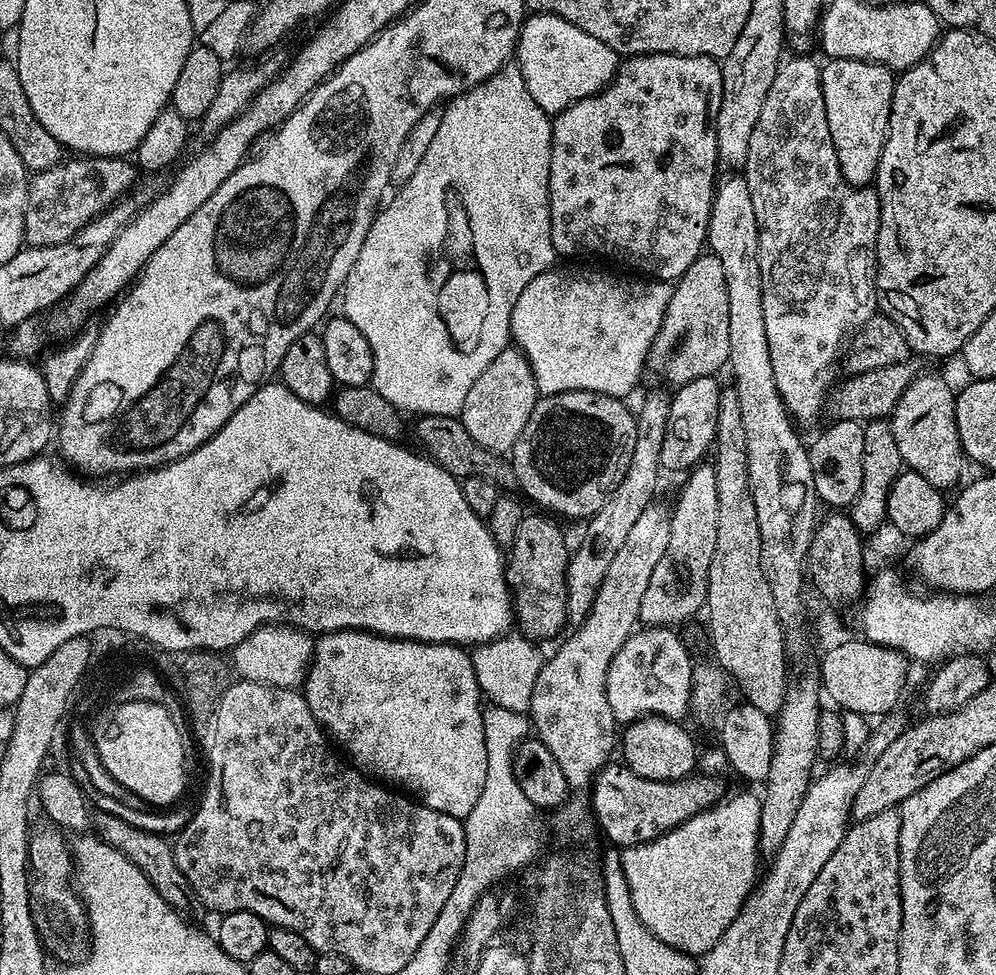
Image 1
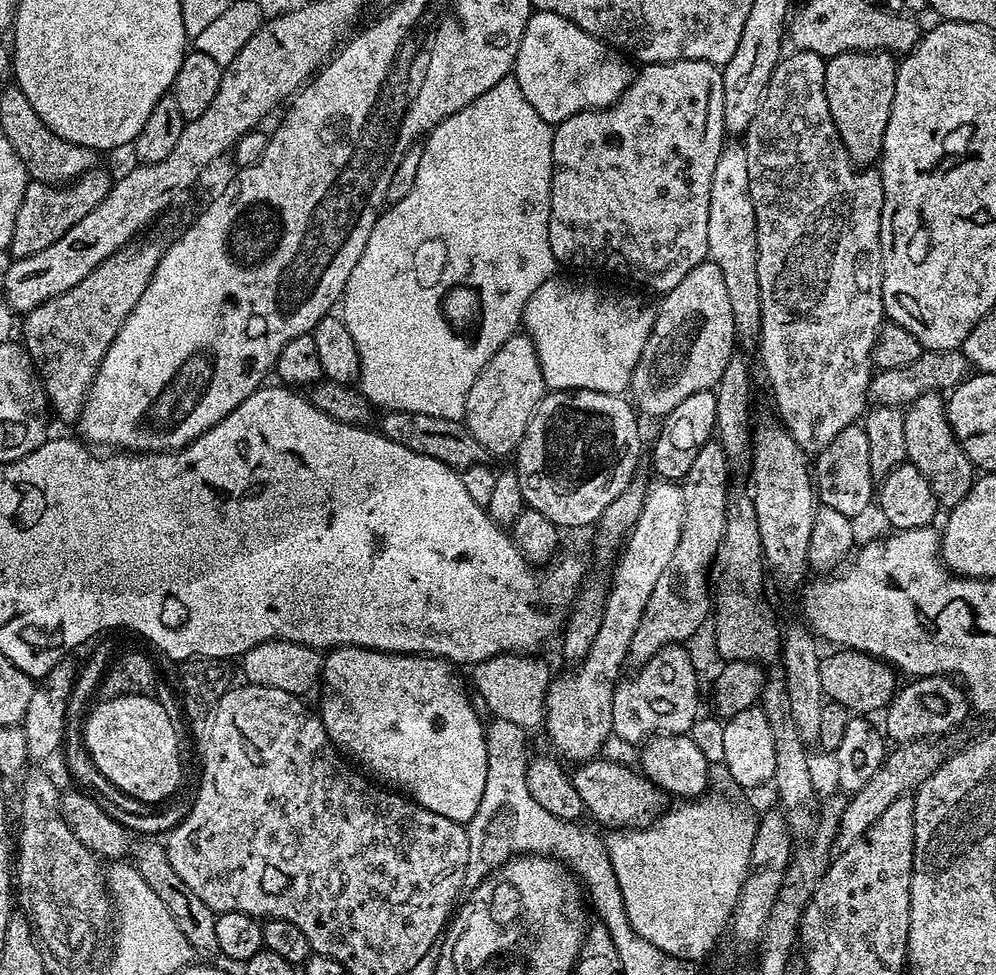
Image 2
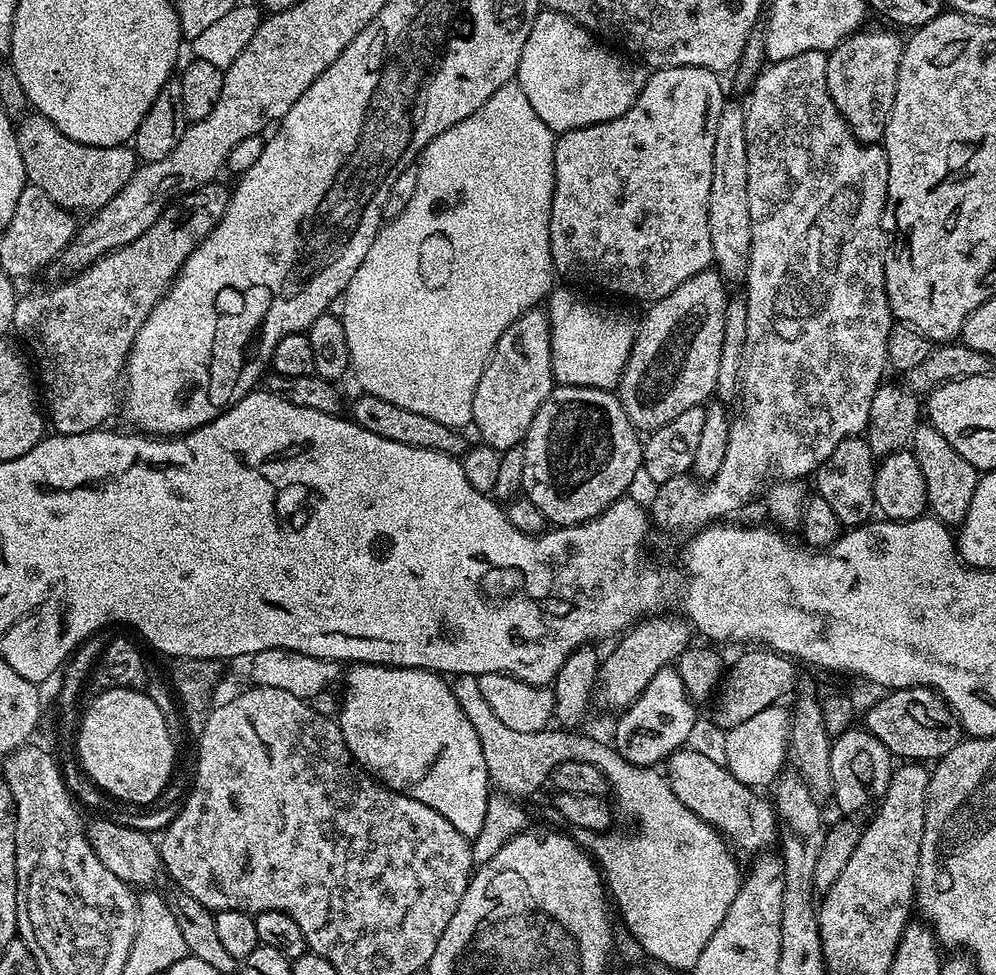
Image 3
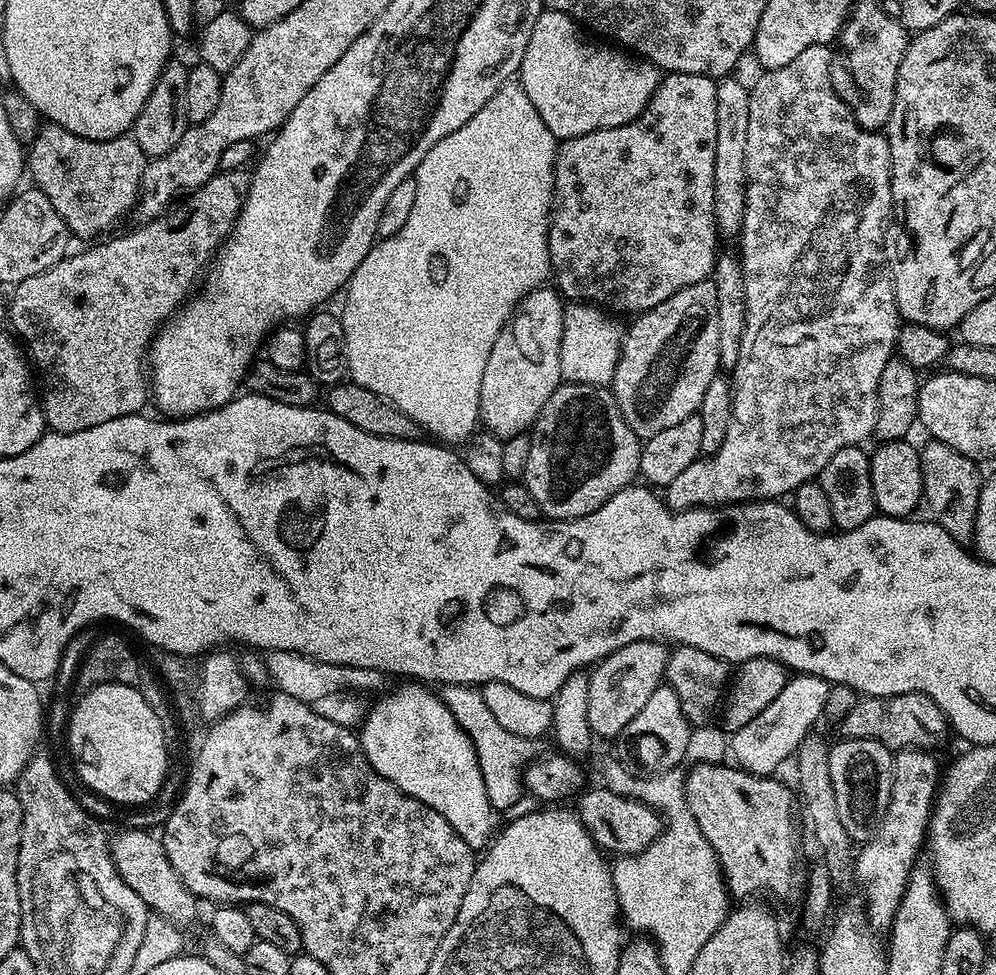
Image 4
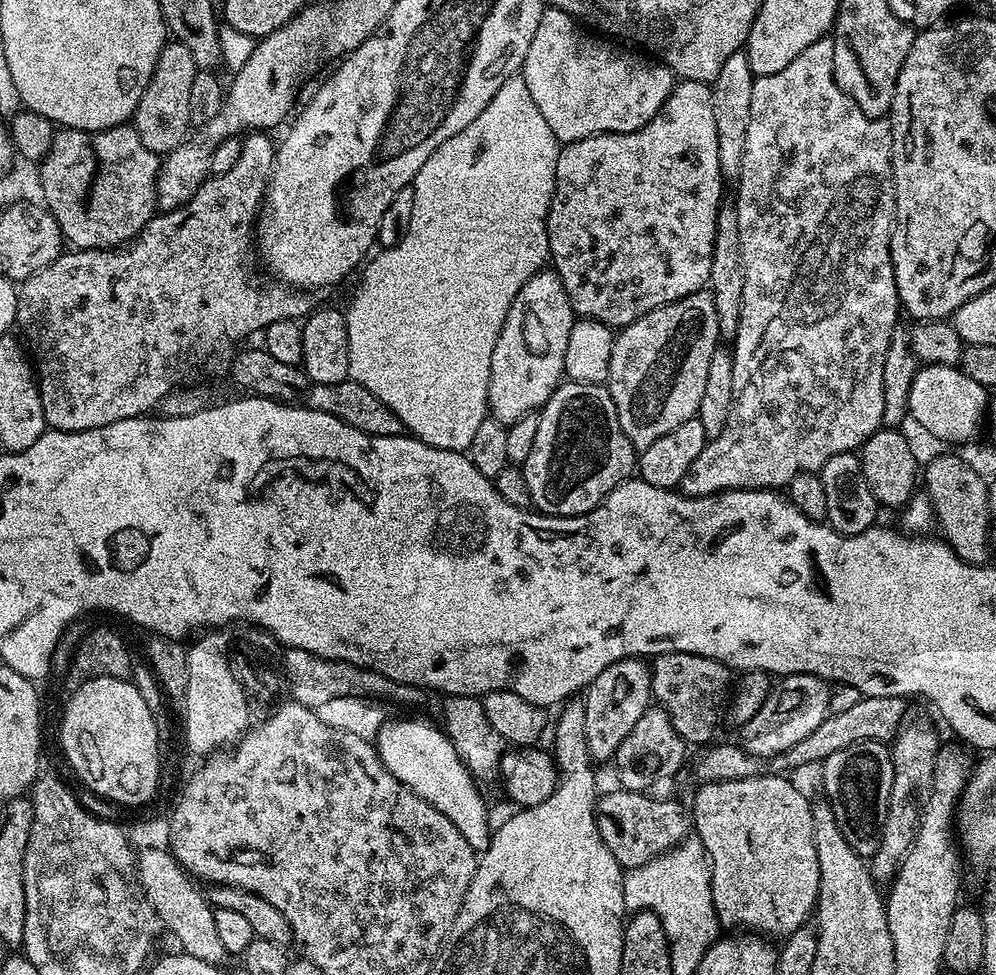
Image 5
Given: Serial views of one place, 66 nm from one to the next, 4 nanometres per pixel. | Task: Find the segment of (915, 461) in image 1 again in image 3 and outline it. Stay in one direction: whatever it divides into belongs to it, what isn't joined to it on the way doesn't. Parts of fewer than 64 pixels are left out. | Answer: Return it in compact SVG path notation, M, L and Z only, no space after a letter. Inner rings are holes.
M920 422L916 425L916 430L910 437L910 451L916 456L918 466L922 466L922 478L926 478L928 512L944 524L959 526L970 510L970 498L974 498L978 479L976 468L970 466L970 462L966 462L966 458L962 458L962 454L958 454L958 450L954 450L950 442L946 442L946 438L942 438L942 434L938 434L938 430L934 430L927 422Z

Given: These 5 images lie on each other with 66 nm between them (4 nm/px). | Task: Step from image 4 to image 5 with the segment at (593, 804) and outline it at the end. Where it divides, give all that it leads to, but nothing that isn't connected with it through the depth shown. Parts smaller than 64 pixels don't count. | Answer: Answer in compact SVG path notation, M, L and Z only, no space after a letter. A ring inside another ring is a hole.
M617 790L608 792L596 801L596 821L602 840L618 858L621 868L637 868L664 852L669 852L690 836L690 812L676 800L655 800L647 791Z

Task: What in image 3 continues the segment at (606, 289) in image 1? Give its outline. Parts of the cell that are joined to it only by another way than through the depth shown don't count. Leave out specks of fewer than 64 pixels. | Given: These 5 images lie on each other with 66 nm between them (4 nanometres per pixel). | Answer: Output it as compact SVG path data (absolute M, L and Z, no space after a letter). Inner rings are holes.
M559 288L546 300L555 383L560 386L573 384L583 388L615 389L630 358L632 343L636 340L634 324L612 308L603 308L568 288Z

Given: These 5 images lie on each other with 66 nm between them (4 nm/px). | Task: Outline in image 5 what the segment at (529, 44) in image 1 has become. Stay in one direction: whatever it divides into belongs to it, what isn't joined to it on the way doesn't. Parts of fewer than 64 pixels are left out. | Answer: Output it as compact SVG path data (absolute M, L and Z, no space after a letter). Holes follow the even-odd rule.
M545 7L538 30L534 30L534 38L530 38L530 50L526 50L522 75L530 89L530 98L534 98L534 106L538 106L542 118L546 118L546 126L550 126L561 145L603 132L636 132L646 126L654 114L658 114L672 92L674 74L663 62L643 55L631 56L620 48L603 44L608 43L603 39L600 41L595 38L600 39L581 27L570 14Z

